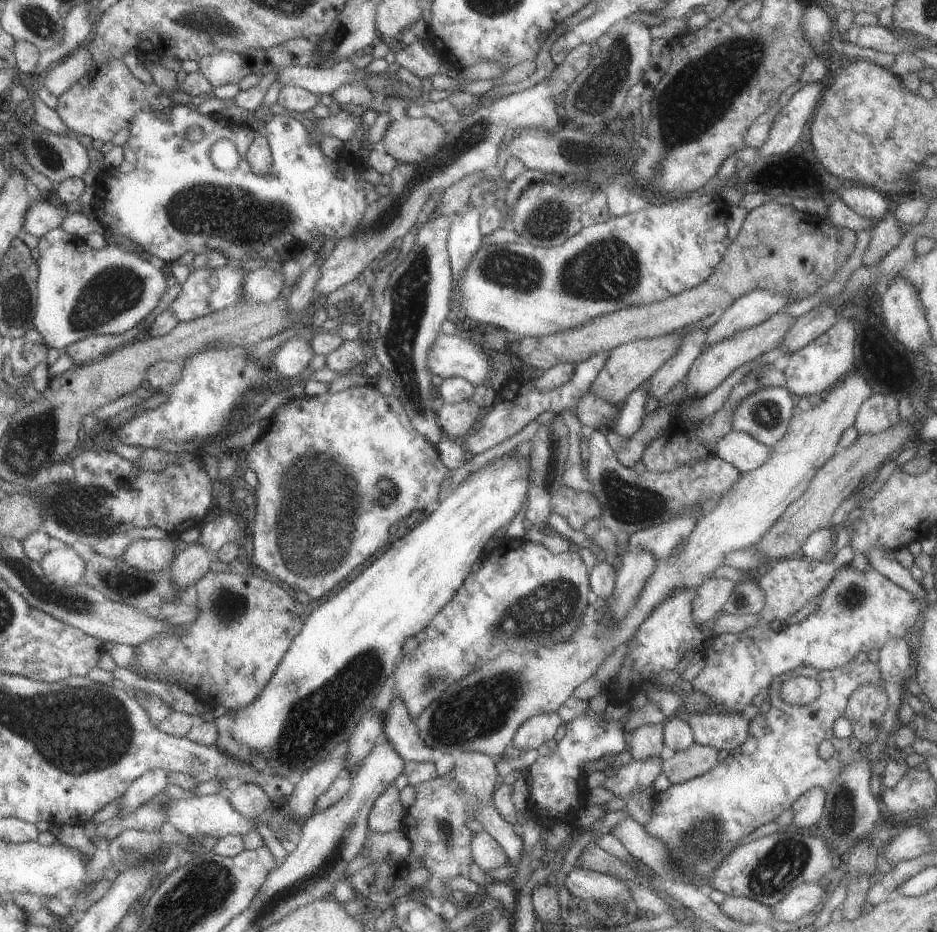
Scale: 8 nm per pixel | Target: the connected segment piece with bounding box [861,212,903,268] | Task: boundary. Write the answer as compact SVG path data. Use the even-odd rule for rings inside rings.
M887 212L885 218L873 228L869 248L865 250L865 254L861 258L863 268L879 264L881 256L885 256L889 250L893 250L901 242L901 238L903 238L903 230L901 230L899 220L895 218L893 212Z

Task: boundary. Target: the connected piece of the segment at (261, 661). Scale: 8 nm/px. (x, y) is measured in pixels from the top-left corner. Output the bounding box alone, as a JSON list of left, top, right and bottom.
[133,570,303,714]

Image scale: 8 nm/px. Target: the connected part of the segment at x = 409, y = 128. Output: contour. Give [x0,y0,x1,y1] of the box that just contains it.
[381,116,443,164]

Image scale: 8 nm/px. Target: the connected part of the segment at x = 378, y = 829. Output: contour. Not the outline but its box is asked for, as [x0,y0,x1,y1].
[367,786,403,834]

